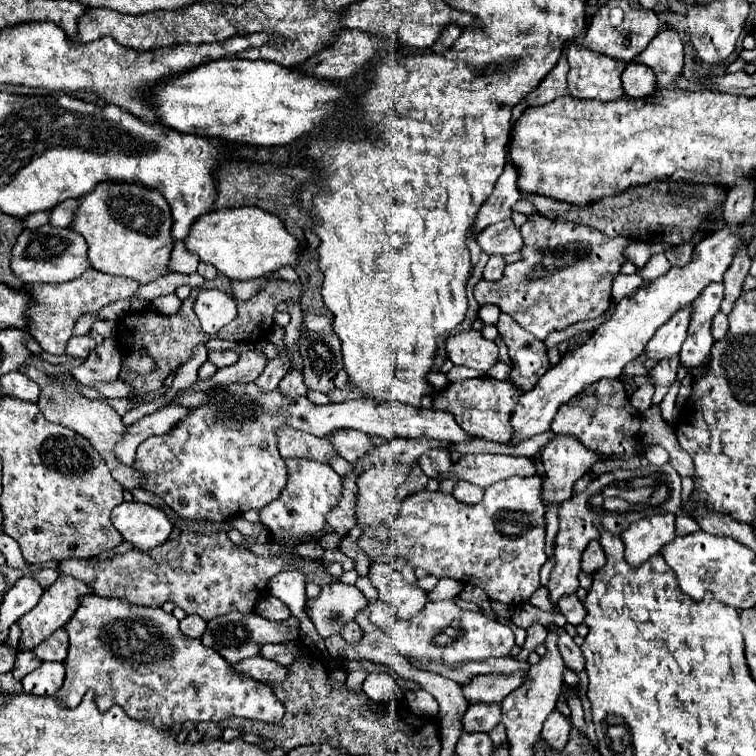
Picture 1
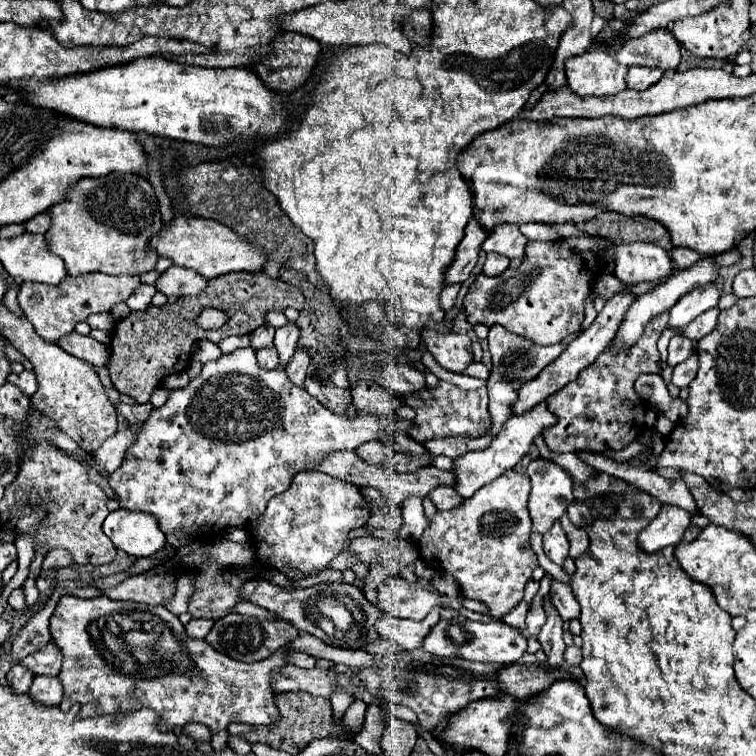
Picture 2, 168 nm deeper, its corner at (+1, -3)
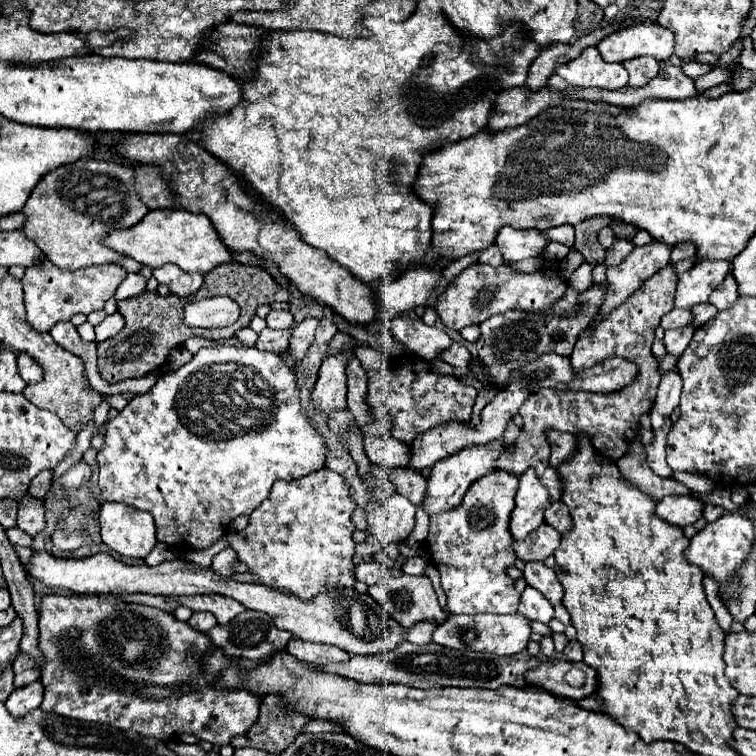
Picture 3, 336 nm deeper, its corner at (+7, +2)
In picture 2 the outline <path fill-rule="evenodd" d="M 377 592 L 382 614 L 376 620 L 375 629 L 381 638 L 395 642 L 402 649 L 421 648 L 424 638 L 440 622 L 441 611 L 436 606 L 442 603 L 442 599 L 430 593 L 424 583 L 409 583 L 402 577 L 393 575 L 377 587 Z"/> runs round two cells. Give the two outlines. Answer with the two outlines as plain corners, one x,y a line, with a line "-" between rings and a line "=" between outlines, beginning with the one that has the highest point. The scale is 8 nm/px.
389,576
377,587
378,602
382,612
398,619
421,621
442,599
433,595
424,583
409,583
399,576
=
438,607
428,613
421,621
398,619
386,612
376,620
375,629
381,638
395,642
399,647
406,650
421,648
422,641
433,627
440,622

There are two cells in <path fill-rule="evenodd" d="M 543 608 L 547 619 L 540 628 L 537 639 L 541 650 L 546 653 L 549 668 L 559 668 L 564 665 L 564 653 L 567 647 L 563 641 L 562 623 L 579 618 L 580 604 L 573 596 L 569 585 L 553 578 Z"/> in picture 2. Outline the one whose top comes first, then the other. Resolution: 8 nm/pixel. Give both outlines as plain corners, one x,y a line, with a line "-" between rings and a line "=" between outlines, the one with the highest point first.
553,578
550,581
549,598
556,612
559,613
562,622
569,622
579,618
580,604
573,596
569,585
=
549,596
546,597
543,608
546,611
547,619
540,628
537,639
540,642
541,650
546,653
549,668
559,668
564,665
564,653
567,647
563,641
563,622

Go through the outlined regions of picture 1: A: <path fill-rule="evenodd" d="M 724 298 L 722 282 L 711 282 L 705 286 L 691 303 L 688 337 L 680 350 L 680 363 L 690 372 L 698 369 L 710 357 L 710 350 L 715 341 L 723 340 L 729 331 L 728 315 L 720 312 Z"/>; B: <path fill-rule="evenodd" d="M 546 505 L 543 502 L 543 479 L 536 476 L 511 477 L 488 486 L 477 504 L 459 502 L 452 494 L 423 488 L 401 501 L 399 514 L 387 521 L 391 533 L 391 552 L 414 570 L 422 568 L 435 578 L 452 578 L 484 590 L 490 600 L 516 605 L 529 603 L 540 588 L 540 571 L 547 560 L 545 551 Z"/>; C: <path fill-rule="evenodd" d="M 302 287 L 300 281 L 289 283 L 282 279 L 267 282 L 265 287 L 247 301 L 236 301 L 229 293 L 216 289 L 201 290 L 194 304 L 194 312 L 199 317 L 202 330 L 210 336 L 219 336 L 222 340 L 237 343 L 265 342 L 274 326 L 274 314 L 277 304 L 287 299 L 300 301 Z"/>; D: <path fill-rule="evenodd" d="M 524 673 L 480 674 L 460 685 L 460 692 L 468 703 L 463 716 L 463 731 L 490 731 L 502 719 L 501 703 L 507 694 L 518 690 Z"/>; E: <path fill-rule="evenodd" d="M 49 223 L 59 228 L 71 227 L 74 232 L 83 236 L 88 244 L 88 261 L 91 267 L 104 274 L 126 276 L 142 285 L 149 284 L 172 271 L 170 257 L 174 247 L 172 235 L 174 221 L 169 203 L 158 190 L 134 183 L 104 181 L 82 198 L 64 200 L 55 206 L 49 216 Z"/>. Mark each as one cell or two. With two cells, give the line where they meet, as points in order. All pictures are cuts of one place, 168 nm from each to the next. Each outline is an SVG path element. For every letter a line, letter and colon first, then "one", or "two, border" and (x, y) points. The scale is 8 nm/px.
A: two, border (719, 310), (712, 318), (710, 324), (710, 333), (715, 340)
B: one
C: two, border (236, 301), (236, 315), (218, 331), (219, 335)
D: two, border (500, 703), (478, 701), (468, 705)
E: two, border (79, 199), (75, 213), (71, 226)

